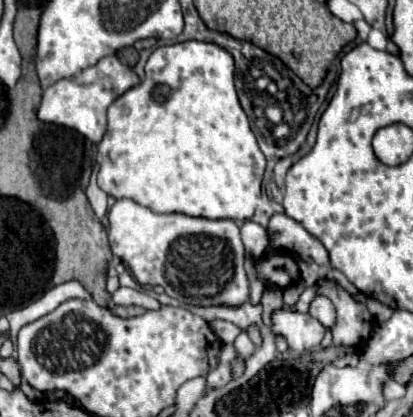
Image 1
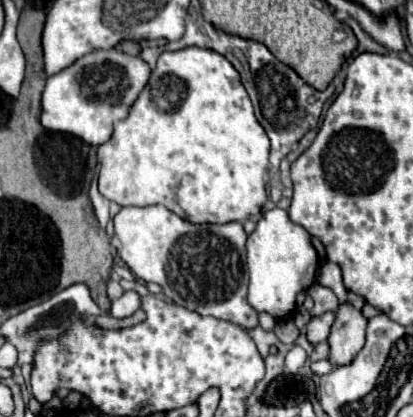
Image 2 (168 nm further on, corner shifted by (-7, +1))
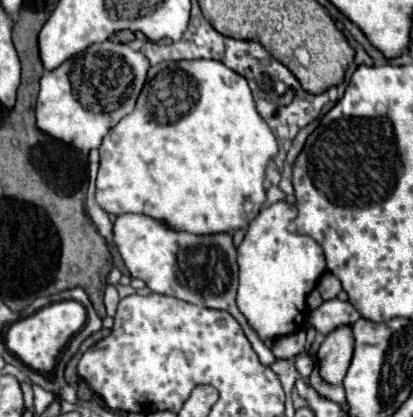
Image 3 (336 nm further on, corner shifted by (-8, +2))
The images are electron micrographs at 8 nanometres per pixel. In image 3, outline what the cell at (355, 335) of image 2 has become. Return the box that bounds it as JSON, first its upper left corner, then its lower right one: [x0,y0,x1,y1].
[318,328,354,384]

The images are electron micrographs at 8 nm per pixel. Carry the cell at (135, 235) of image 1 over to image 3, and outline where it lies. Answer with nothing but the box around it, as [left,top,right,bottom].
[114,214,278,366]

